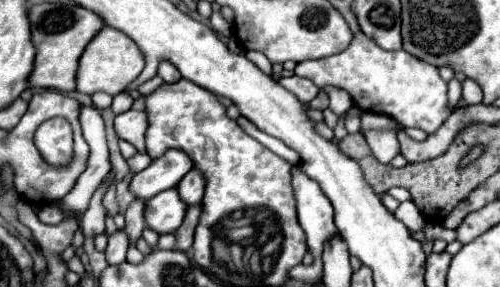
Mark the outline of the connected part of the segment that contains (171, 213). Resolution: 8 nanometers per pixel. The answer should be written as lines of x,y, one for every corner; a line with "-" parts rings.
169,188
145,202
145,224
157,234
175,232
185,216
187,206
181,202
177,188

